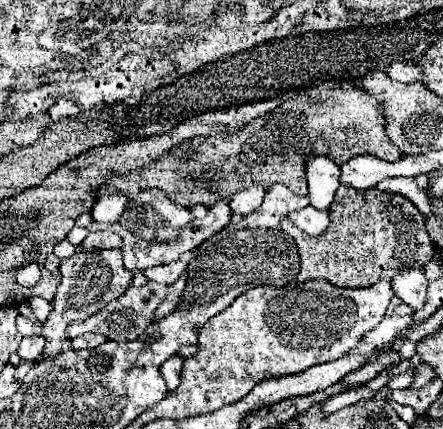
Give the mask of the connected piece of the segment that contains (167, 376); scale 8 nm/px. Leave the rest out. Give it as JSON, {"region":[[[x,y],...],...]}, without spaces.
{"region":[[[171,356],[163,366],[161,366],[161,376],[167,384],[167,390],[169,394],[175,392],[175,388],[179,386],[179,372],[181,372],[181,366],[183,366],[183,360],[179,356]]]}

